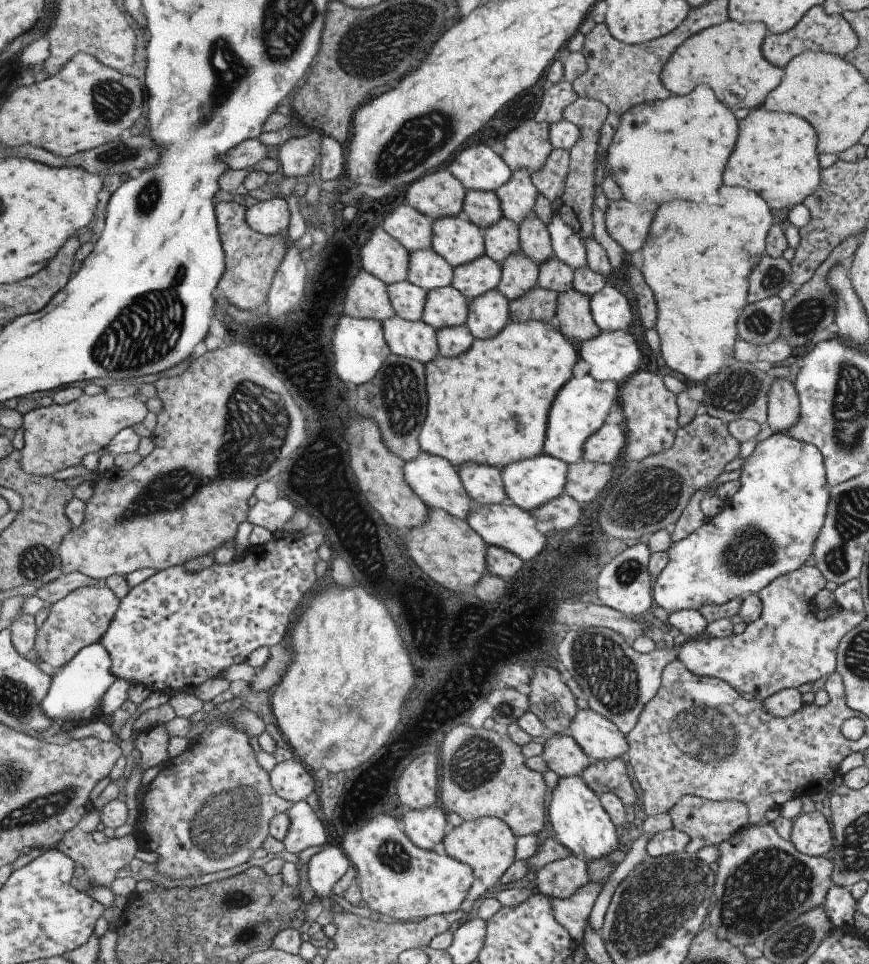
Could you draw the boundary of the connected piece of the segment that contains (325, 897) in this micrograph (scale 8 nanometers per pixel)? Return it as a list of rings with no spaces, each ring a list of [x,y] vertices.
[[[325,846],[317,854],[313,854],[307,863],[309,886],[319,896],[317,900],[327,911],[336,906],[331,900],[332,888],[349,866],[349,860],[337,846]]]

